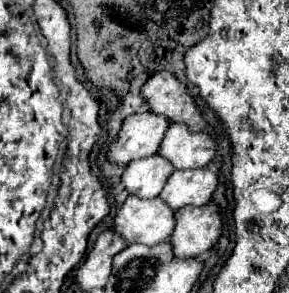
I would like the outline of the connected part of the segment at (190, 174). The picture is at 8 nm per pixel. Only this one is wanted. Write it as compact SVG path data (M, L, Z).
M207 168L175 170L171 178L167 178L159 198L163 198L167 206L173 206L173 210L183 206L203 206L209 202L215 186L217 176Z

